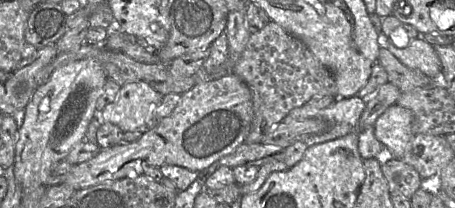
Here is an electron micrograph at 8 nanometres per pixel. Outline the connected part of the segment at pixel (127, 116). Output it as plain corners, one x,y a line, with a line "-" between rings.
145,82
127,83
120,87
113,102
97,112
100,124
110,122
123,132
146,131
148,113
156,107
162,95

